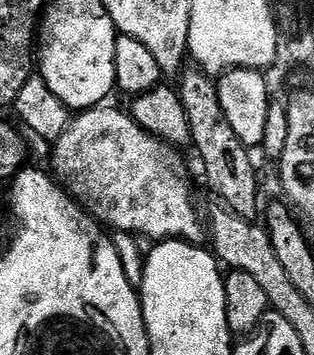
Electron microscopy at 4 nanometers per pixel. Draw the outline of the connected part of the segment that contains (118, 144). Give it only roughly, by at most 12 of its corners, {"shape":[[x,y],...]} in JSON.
{"shape":[[109,105],[55,140],[105,228],[199,244],[184,159]]}

